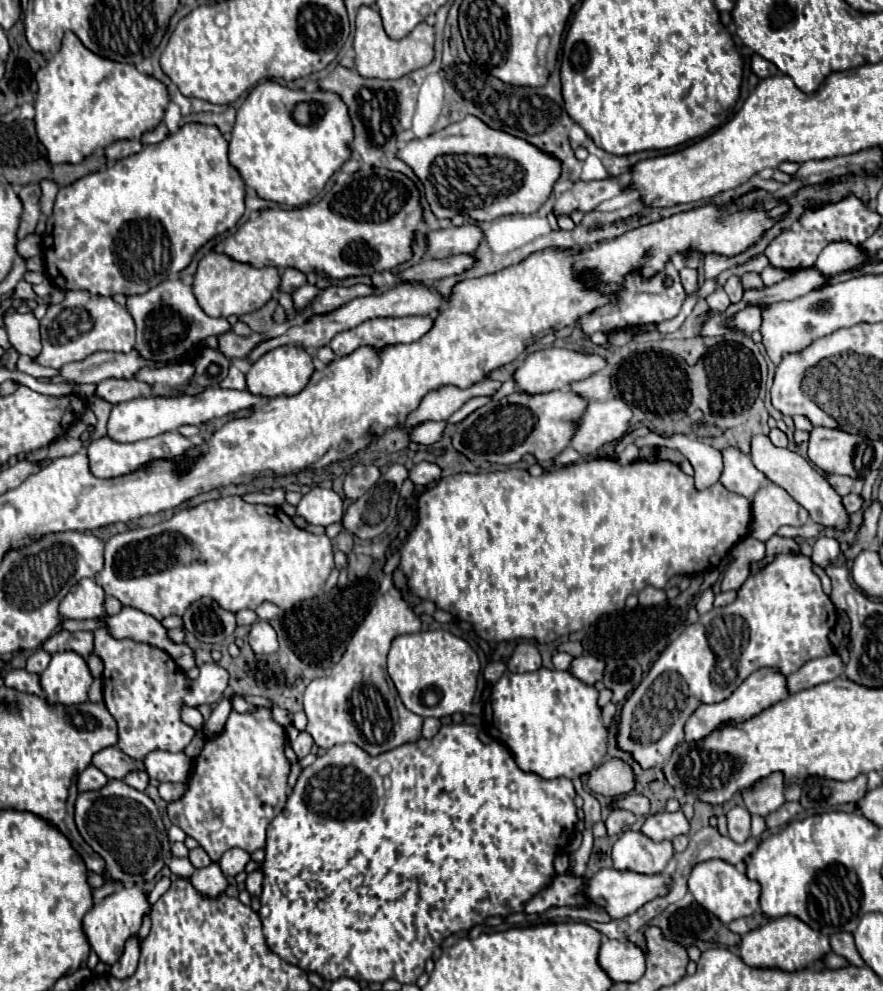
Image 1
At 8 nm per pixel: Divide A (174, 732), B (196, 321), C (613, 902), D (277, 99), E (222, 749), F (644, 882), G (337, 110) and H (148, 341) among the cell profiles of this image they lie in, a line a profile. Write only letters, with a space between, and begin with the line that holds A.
A
B H
C F
D G
E

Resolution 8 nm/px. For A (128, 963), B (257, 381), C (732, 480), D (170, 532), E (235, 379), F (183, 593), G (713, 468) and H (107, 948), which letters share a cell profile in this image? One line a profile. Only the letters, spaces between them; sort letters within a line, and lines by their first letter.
A
B
C
D F
E
G
H

